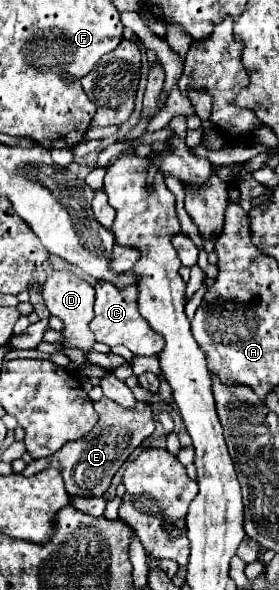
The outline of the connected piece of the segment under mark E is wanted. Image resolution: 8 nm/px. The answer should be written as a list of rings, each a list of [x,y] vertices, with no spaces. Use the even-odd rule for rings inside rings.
[[[101,398],[99,402],[95,402],[95,412],[99,416],[99,422],[87,436],[63,444],[63,448],[53,456],[33,460],[31,464],[25,466],[21,474],[33,476],[35,472],[51,466],[61,472],[69,496],[103,496],[119,466],[147,436],[153,434],[157,420],[155,420],[153,406],[147,402],[135,402],[133,408],[123,408],[121,404],[109,398]]]

